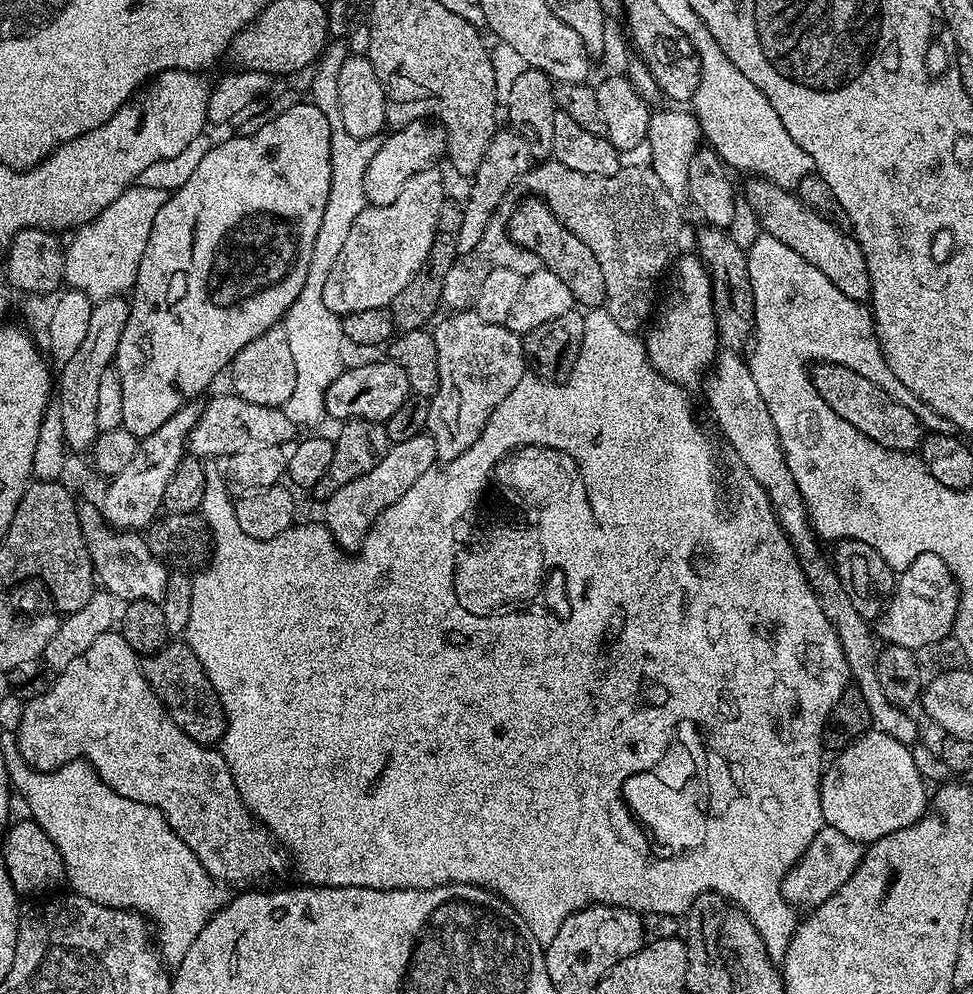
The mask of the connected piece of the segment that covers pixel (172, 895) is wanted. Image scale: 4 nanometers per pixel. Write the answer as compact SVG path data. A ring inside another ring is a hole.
M15 743L5 746L2 758L8 767L11 787L19 795L21 792L28 803L27 815L38 826L42 826L50 842L58 846L67 883L72 883L71 891L102 906L126 908L130 912L143 914L154 925L154 939L165 965L180 964L186 950L194 946L194 938L202 934L206 922L224 907L226 895L220 889L223 888L221 881L205 872L190 846L178 834L174 834L174 830L168 825L168 819L163 814L158 814L157 809L142 806L115 792L87 760L72 760L53 772L37 772L24 761Z

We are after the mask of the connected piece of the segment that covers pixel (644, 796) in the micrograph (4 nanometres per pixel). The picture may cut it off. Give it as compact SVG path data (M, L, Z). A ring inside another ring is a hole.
M699 769L689 777L690 786L674 788L668 780L661 782L653 776L638 774L627 784L628 799L637 815L649 827L657 841L669 844L670 849L681 847L685 851L694 850L706 838L706 820L703 805L709 798L705 770Z

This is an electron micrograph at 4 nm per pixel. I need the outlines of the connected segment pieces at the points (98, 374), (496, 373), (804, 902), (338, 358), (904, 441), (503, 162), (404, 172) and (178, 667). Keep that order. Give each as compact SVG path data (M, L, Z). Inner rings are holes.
M123 295L112 296L99 301L89 316L90 326L87 327L86 338L75 351L74 358L62 366L61 372L64 373L58 376L58 391L54 396L55 403L56 400L60 403L58 432L73 453L87 453L101 433L98 426L98 385L104 371L115 361L118 342L122 342L122 330L126 330L126 322L130 318L130 304Z
M460 310L455 315L448 314L448 317L434 328L432 337L438 354L440 382L436 386L436 393L430 398L430 418L426 432L434 442L437 457L447 462L458 458L458 454L470 450L470 446L478 442L493 408L496 408L498 402L502 402L502 398L506 398L506 394L510 394L510 390L514 390L514 386L518 386L518 382L526 375L526 353L524 341L517 333L511 332L502 324L482 322L482 318L472 310Z
M827 826L820 828L818 834L814 834L814 842L806 846L796 864L786 874L780 892L788 899L789 904L811 910L816 905L826 902L826 898L833 896L850 878L850 874L858 870L865 851L865 845L846 838L846 834L841 834L839 830Z
M306 270L306 282L302 282L302 290L298 290L298 298L294 298L290 310L282 321L288 330L290 354L294 354L294 370L296 371L294 394L290 394L287 403L289 409L323 409L324 393L346 367L346 361L344 361L346 341L344 333L340 331L340 321L341 317L335 316L326 307L326 302L322 302L322 292L318 292L318 300L316 300L314 276L312 276L312 271ZM322 308L324 308L324 312L322 312Z
M817 363L810 372L812 385L817 388L827 406L834 410L839 417L857 427L862 434L880 443L883 447L892 448L895 451L911 453L919 449L921 440L926 435L925 425L921 417L911 412L906 406L902 406L900 400L890 398L886 390L882 390L870 378L862 378L854 370L850 370L841 364Z
M498 130L494 134L494 138L490 142L490 146L486 146L486 154L482 158L482 168L476 173L471 181L472 193L468 196L468 201L463 201L462 207L464 217L462 218L462 230L458 230L458 242L456 243L457 253L470 254L478 246L478 242L482 242L484 231L488 228L488 224L494 219L492 212L496 208L496 203L504 196L504 191L508 188L508 183L512 179L519 177L522 170L533 167L534 157L532 154L532 145L515 130Z
M416 120L412 124L403 125L393 136L385 135L380 141L380 148L370 158L370 166L366 170L364 189L369 205L386 206L402 194L402 186L415 174L437 163L439 156L446 152L446 137L443 127L432 122Z
M169 642L150 656L143 657L142 667L148 685L154 690L154 694L164 703L164 709L172 715L176 724L193 738L204 738L207 732L212 732L213 741L219 742L228 729L228 723L224 717L224 707L206 674L204 664L198 662L194 650L184 642Z

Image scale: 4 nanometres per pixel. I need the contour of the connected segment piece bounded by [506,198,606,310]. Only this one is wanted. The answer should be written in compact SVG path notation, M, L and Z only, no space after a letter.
M528 198L512 217L507 217L506 231L519 248L538 257L543 267L558 274L558 278L570 286L570 294L577 305L585 304L583 307L588 310L604 308L606 278L602 266L598 266L598 258L594 258L594 250L590 250L582 238L570 234L543 200Z

